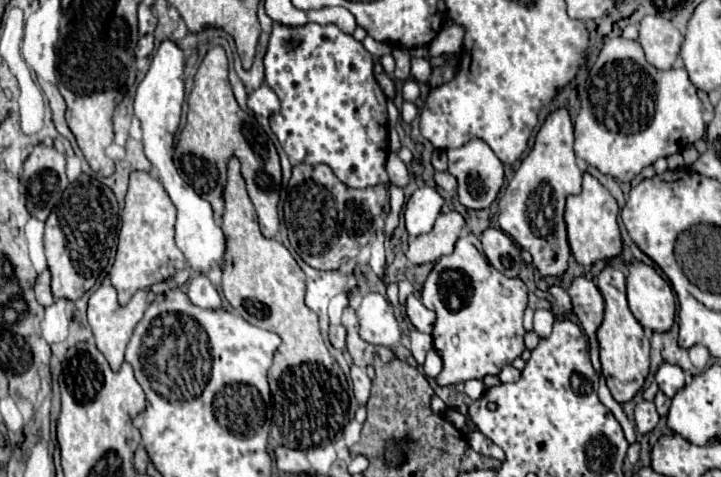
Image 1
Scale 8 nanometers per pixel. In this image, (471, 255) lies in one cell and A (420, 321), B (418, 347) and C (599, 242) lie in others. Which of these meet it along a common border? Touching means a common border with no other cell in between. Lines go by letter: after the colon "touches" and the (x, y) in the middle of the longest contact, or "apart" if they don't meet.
A: touches (431, 310)
B: touches (432, 340)
C: apart

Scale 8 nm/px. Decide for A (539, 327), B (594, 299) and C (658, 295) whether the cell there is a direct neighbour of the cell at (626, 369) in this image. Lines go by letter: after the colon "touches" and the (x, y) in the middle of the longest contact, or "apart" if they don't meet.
A: apart
B: touches (600, 324)
C: touches (629, 305)

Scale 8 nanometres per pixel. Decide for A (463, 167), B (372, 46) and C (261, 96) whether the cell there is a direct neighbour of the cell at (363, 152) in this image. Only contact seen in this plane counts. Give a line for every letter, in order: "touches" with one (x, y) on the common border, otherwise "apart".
A: apart
B: touches (366, 49)
C: touches (277, 98)

